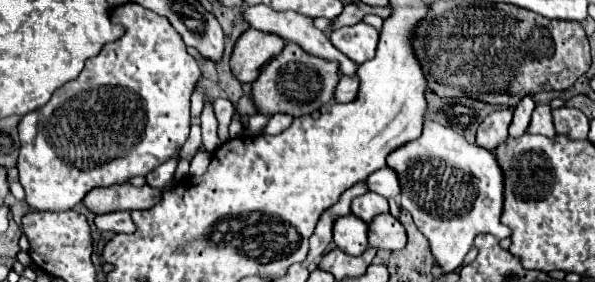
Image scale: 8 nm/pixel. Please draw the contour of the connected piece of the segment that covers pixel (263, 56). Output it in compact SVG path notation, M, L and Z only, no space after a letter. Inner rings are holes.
M247 29L241 33L241 37L235 43L233 55L231 55L231 71L241 83L253 83L261 67L277 57L285 47L285 41L281 37L275 37L273 33L259 33L257 29Z

